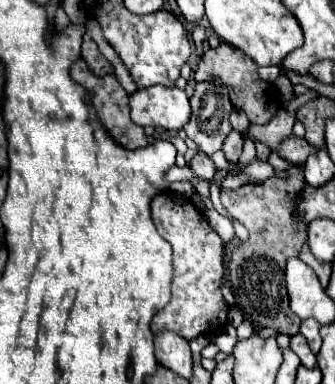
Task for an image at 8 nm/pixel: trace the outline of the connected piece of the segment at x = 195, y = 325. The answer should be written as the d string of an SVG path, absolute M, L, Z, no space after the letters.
M157 194L151 202L151 214L159 234L173 246L175 262L173 296L169 304L155 314L151 322L153 334L169 330L185 340L193 340L197 336L213 336L217 330L223 330L227 326L231 310L231 306L221 294L221 280L225 274L223 240L209 226L205 214L181 194Z

